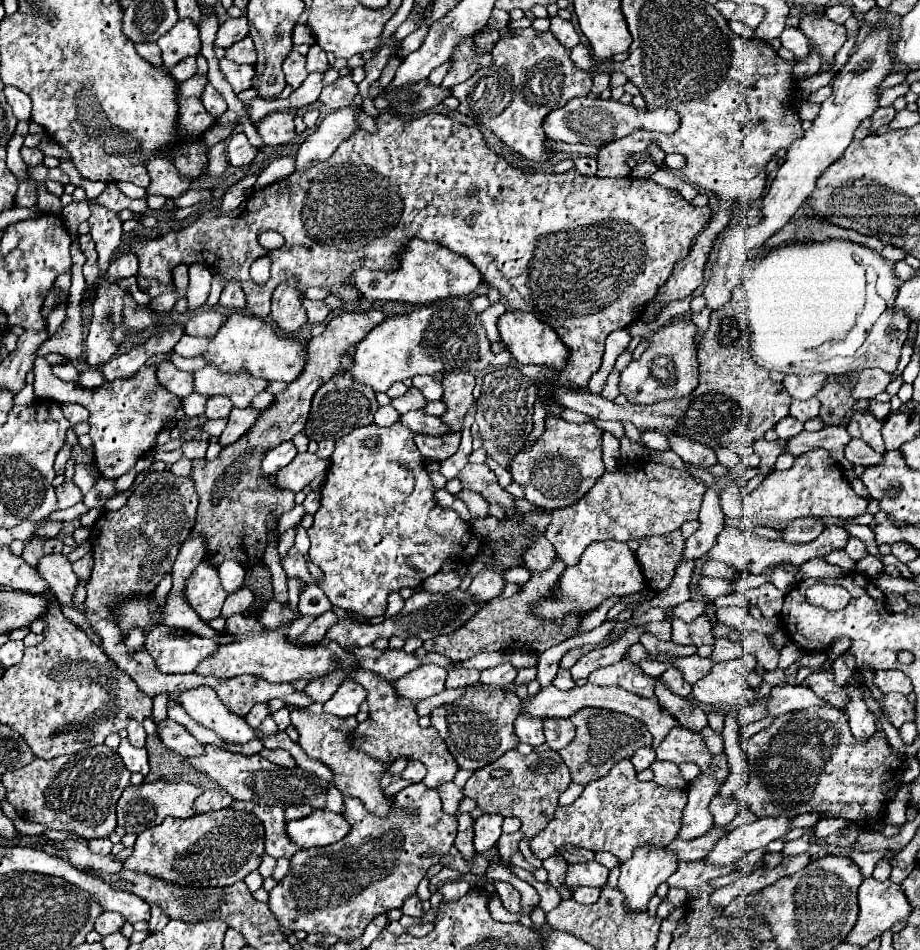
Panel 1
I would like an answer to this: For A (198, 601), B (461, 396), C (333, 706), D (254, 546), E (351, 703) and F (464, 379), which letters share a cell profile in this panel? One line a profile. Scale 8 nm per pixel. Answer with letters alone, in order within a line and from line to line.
A
B F
C E
D

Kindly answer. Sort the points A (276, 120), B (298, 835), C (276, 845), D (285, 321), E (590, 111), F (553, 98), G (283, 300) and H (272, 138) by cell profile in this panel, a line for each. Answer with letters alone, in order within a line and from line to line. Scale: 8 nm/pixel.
A H
B
C
D G
E
F

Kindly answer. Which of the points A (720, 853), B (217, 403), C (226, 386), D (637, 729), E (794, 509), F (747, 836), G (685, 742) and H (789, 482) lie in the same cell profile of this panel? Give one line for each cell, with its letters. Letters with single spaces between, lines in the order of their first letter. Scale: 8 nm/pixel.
A F
B
C
D
E H
G

